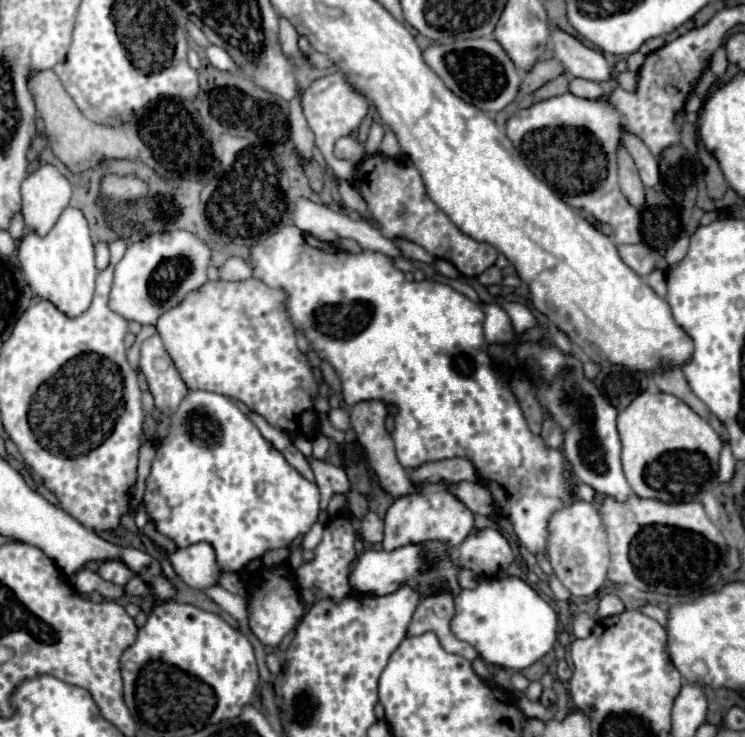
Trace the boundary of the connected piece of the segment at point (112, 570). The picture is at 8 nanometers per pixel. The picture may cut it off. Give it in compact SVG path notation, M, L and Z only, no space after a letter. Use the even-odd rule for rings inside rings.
M118 560L102 562L100 568L98 568L98 574L100 574L104 580L114 582L114 584L120 584L120 586L124 586L124 584L130 580L130 576L132 576L132 572L130 572L122 562L118 562Z

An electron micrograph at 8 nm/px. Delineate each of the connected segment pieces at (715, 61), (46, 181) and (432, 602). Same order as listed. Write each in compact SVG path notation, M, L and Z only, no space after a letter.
M720 46L716 50L716 54L712 56L712 64L710 64L710 70L714 74L724 74L728 68L728 60L726 60L726 52L724 52L724 46Z
M42 164L22 182L22 214L26 228L48 234L70 202L70 182L52 166Z
M442 588L434 596L426 596L408 624L408 636L420 636L424 632L434 632L446 652L460 654L468 660L478 658L478 652L468 644L458 640L450 630L450 620L454 616L454 602L448 588Z

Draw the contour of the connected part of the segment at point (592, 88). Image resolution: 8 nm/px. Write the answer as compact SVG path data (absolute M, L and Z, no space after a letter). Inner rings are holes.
M572 78L568 90L576 96L582 96L582 98L602 98L606 94L600 84L584 80L584 78Z

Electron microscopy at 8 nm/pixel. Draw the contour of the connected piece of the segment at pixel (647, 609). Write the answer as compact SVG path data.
M644 604L644 606L640 606L640 612L654 618L658 624L666 624L666 612L656 604Z

